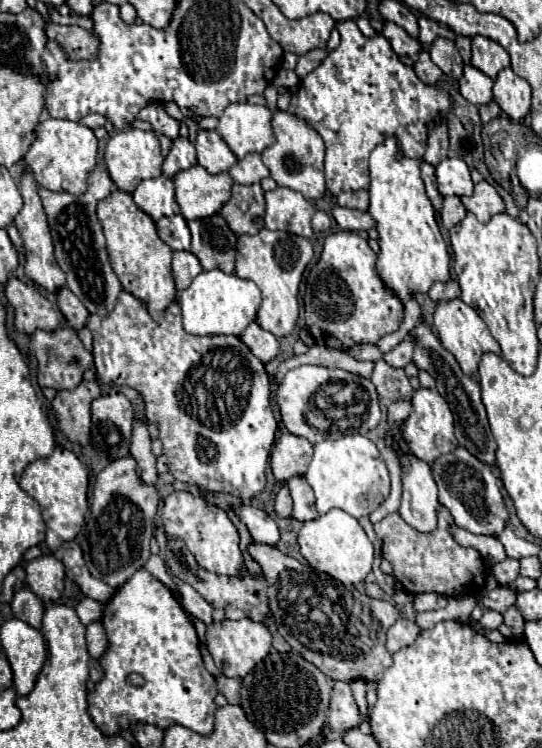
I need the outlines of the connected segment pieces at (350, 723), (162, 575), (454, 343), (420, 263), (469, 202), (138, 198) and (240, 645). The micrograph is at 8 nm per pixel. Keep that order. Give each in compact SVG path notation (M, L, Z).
M335 681L331 689L331 707L327 713L327 725L331 725L335 731L349 731L355 729L361 721L363 717L353 701L349 683Z
M151 555L149 561L143 565L143 569L145 569L147 573L151 573L155 579L159 579L163 585L167 585L167 587L171 587L173 591L177 591L173 579L167 575L167 571L165 571L165 563L163 563L163 559L161 559L159 555Z
M451 299L451 301L437 301L437 307L435 307L435 313L433 313L433 325L437 327L437 333L439 333L439 339L443 343L443 347L457 359L457 363L461 365L461 369L467 373L467 375L475 375L477 373L477 367L479 367L479 361L481 361L481 355L485 351L493 351L493 353L501 353L501 347L499 343L493 339L493 335L489 333L485 321L479 317L479 313L465 305L461 299Z
M391 135L387 137L381 145L377 145L369 157L369 175L371 175L371 185L369 185L369 213L377 221L377 231L379 231L379 259L377 259L377 269L385 285L399 297L405 299L407 295L413 293L427 293L435 281L449 281L451 271L449 271L449 251L447 243L439 231L439 225L435 221L435 213L431 207L429 197L425 195L425 185L421 179L421 161L411 159L411 157L401 157L397 159L399 147L397 147L397 137Z
M481 181L475 185L475 193L471 197L463 197L461 199L465 209L471 211L479 221L487 223L493 215L497 213L503 213L505 211L505 203L501 199L501 195L497 193L497 189L487 183L487 181Z
M165 175L157 179L141 181L141 185L137 185L137 189L133 191L133 199L155 221L161 217L171 217L173 213L179 213L173 179Z
M223 619L223 621L213 621L211 625L207 625L207 649L219 669L221 675L227 677L245 677L259 661L263 661L271 649L271 633L265 627L265 623L259 621L251 621L251 619L239 619L239 621L231 621L231 619Z

